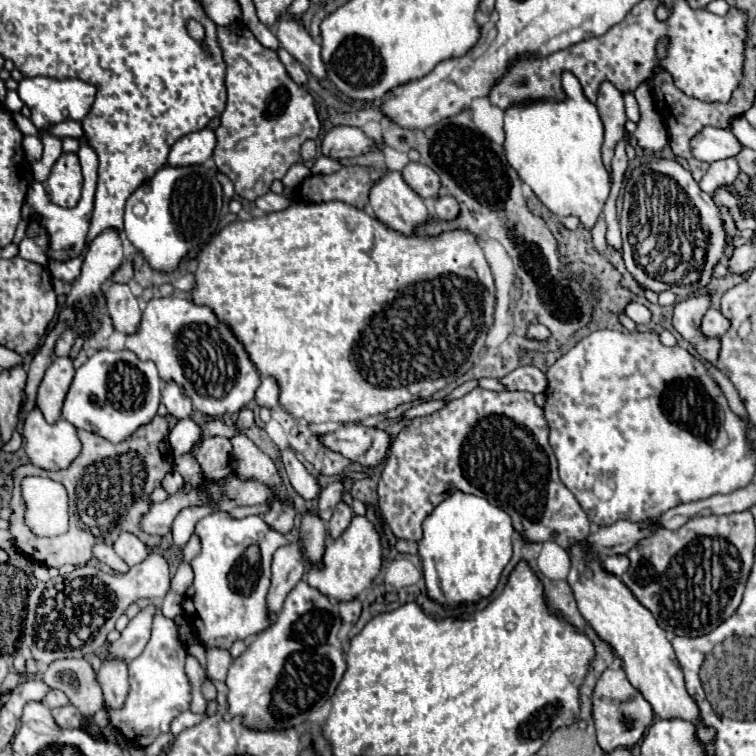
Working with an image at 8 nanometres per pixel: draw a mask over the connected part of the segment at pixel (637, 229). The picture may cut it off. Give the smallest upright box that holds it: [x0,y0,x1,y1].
[620,158,726,298]

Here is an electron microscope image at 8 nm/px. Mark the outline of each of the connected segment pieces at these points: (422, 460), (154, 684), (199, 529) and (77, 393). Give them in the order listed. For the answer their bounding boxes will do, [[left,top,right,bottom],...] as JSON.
[[378,388,590,550],[108,614,190,746],[192,512,288,650],[62,350,162,442]]

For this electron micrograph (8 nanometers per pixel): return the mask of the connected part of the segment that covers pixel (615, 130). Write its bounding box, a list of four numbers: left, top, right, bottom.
[596,82,624,170]

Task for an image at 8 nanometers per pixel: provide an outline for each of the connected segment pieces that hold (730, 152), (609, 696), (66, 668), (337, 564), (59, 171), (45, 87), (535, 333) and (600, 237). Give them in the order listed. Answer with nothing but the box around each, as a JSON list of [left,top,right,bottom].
[[692,126,742,162],[592,668,654,754],[42,658,104,718],[308,516,382,604],[44,154,82,208],[18,76,96,130],[526,324,550,342],[594,218,608,254]]

